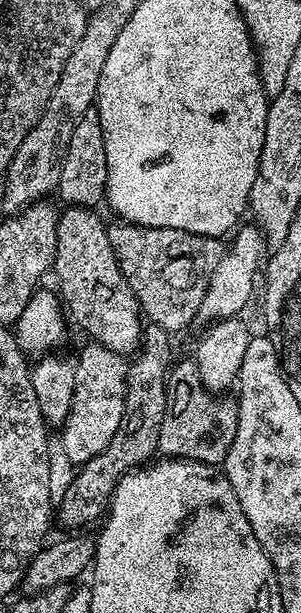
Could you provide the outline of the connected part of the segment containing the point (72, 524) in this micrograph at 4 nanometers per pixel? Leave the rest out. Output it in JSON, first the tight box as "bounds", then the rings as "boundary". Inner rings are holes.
{"bounds":[58,323,174,531],"boundary":[[[148,323],[142,329],[142,344],[138,352],[131,358],[126,379],[126,407],[122,415],[122,423],[118,423],[118,431],[114,431],[114,439],[106,443],[106,448],[98,451],[94,459],[90,459],[85,465],[76,469],[74,479],[70,487],[66,489],[66,495],[58,499],[58,521],[65,525],[65,530],[80,531],[83,525],[91,521],[99,522],[105,516],[108,506],[111,504],[114,491],[118,483],[133,469],[139,469],[151,462],[158,453],[158,434],[162,431],[162,419],[166,415],[168,406],[168,374],[174,364],[172,357],[172,341],[169,330]]]}

